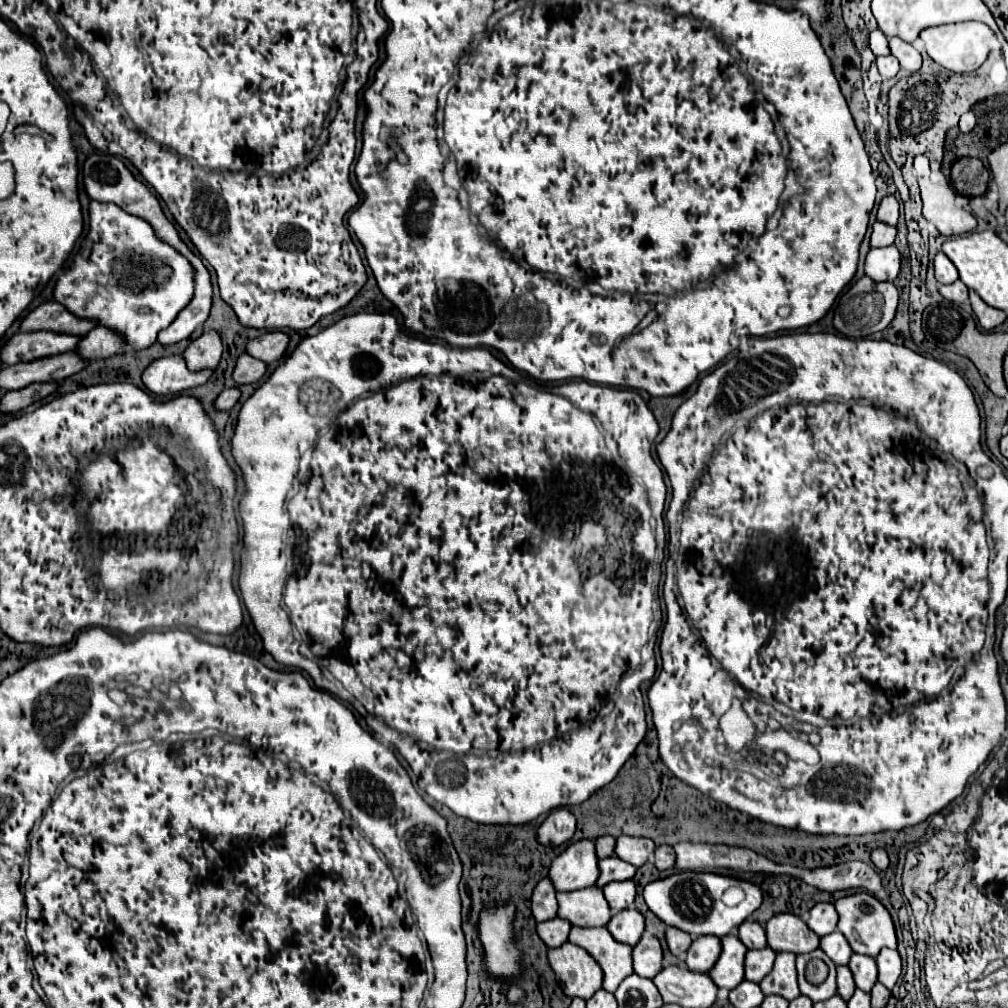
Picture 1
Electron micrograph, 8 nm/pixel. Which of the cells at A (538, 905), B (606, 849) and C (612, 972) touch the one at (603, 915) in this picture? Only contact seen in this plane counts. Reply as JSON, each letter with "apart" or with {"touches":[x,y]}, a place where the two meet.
{"A":{"touches":[557,904]},"B":"apart","C":{"touches":[588,927]}}

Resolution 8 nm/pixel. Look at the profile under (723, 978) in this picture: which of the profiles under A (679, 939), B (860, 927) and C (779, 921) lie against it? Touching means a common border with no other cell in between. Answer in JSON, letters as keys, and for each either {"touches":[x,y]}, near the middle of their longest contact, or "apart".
{"A":"apart","B":"apart","C":"apart"}

